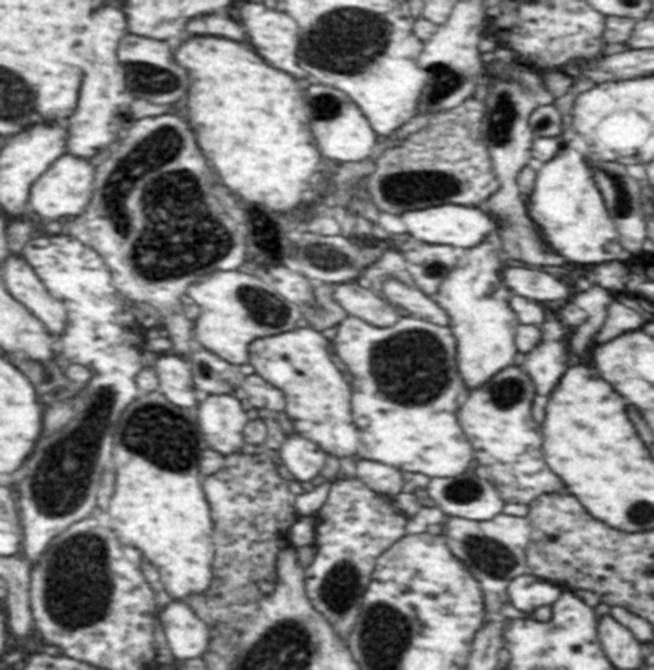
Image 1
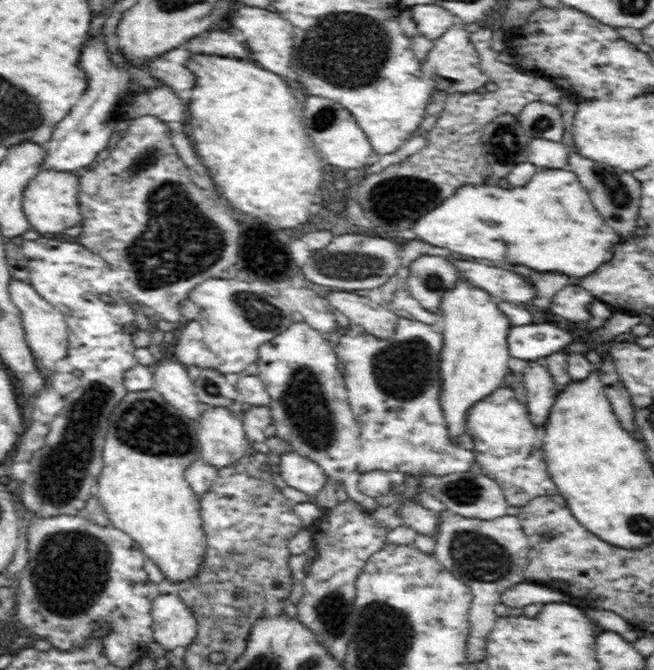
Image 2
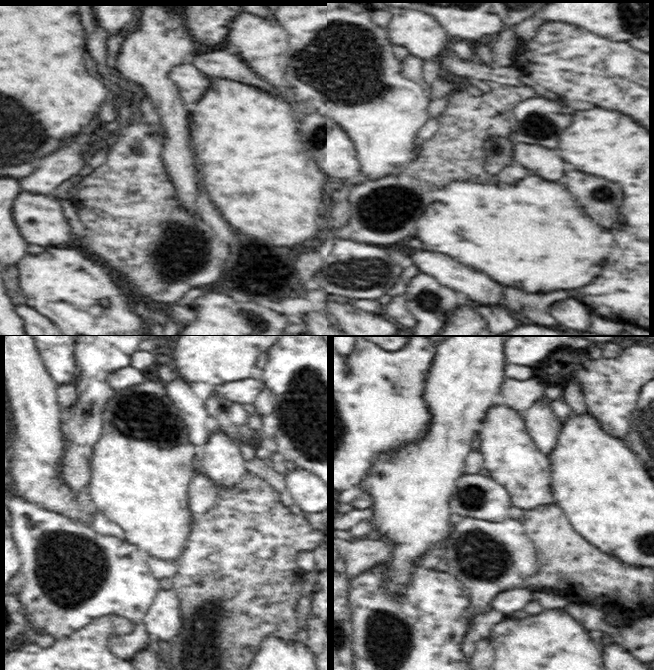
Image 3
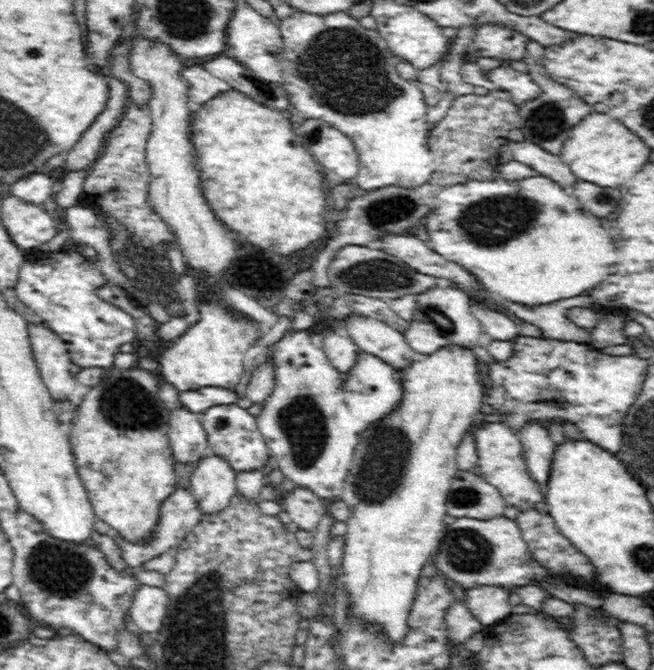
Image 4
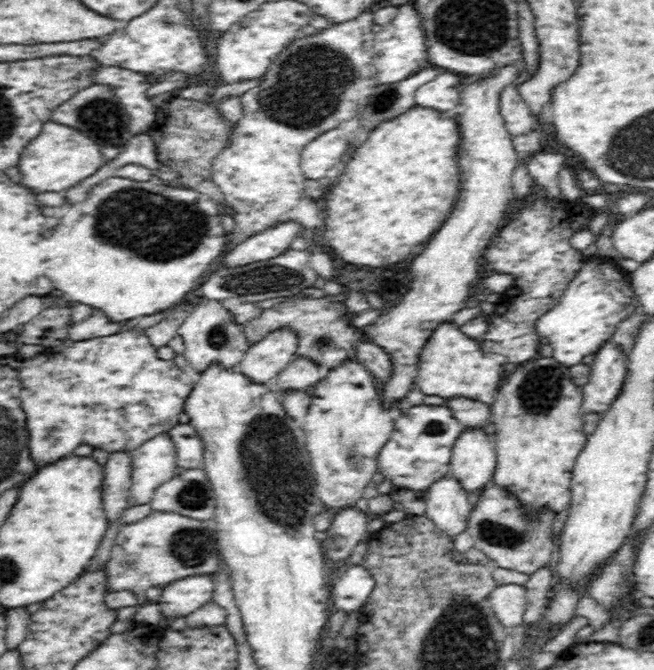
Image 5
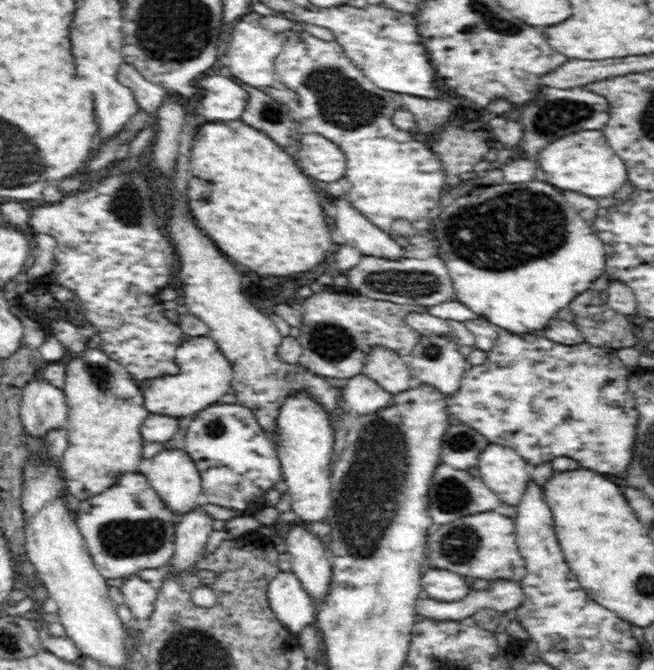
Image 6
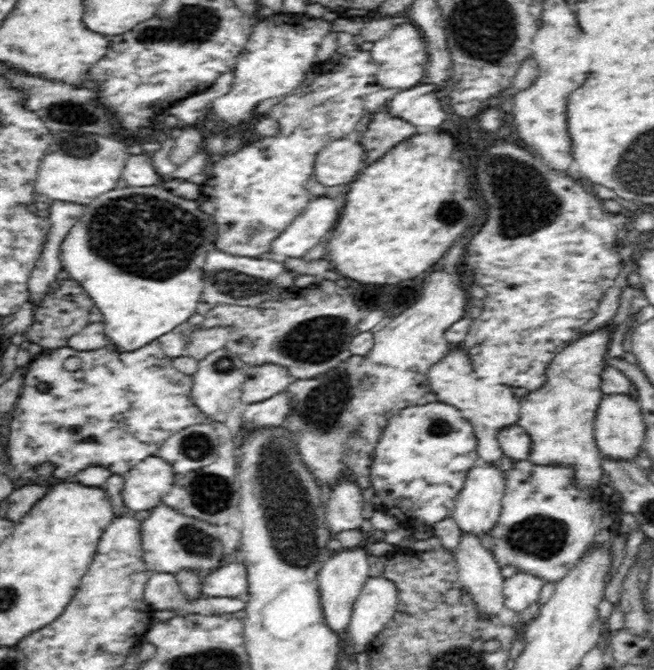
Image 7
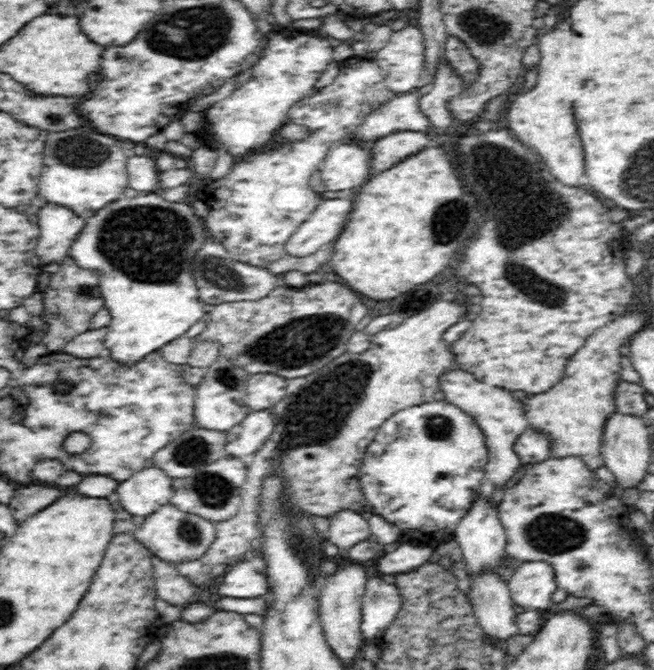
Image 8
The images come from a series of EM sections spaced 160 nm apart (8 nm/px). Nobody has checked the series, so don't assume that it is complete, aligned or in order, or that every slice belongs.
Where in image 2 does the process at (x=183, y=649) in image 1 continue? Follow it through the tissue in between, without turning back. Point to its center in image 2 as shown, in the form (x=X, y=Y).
(x=174, y=626)

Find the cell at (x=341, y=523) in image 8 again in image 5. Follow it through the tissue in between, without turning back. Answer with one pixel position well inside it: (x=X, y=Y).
(x=346, y=427)

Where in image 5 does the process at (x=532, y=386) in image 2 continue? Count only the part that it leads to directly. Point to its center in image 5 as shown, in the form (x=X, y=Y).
(x=117, y=468)

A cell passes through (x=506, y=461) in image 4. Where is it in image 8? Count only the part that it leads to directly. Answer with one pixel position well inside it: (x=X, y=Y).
(x=150, y=489)

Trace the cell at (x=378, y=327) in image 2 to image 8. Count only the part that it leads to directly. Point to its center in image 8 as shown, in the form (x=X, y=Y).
(x=262, y=391)

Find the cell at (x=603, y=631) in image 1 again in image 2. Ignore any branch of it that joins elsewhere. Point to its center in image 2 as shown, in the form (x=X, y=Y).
(x=622, y=665)

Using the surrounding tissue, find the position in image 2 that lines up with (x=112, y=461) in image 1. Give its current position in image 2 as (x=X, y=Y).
(x=112, y=461)

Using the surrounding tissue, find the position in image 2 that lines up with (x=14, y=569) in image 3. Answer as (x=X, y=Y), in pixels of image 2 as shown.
(x=9, y=569)

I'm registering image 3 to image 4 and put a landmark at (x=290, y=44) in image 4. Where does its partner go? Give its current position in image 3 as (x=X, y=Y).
(x=290, y=50)

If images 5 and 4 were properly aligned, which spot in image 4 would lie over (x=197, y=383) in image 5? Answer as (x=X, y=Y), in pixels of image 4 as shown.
(x=456, y=383)

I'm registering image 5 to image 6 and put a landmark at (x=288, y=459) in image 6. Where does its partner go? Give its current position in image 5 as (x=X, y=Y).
(x=365, y=459)

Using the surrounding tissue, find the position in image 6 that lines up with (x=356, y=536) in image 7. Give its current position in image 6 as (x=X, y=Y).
(x=297, y=536)

